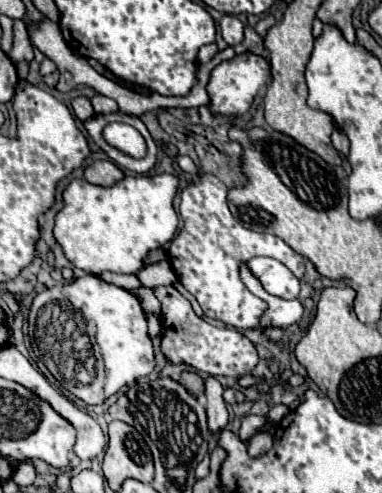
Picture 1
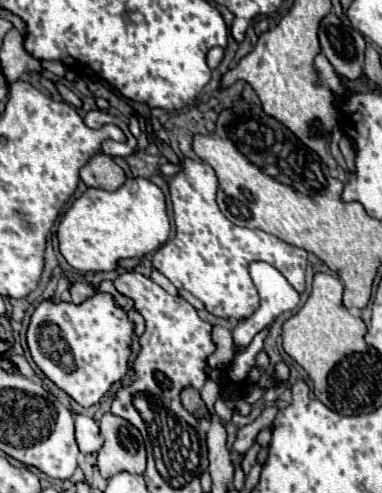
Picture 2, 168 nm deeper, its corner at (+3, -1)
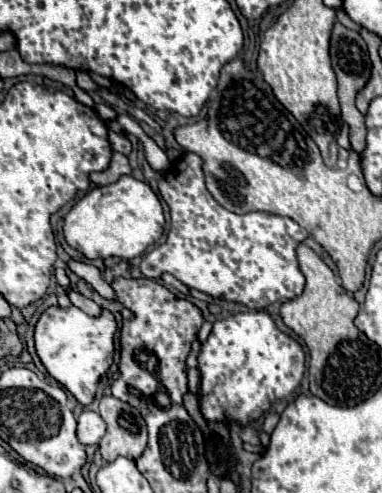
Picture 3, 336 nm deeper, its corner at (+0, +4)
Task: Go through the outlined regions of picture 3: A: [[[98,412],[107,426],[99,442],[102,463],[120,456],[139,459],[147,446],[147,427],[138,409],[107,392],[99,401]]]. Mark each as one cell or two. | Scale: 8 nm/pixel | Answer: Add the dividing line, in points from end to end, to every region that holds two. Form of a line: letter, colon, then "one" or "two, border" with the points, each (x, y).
A: one

